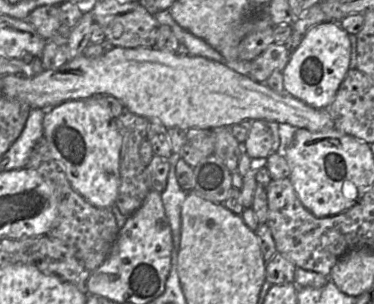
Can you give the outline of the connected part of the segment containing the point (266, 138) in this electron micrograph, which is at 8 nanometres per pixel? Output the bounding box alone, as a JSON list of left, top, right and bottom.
[245,120,281,159]

